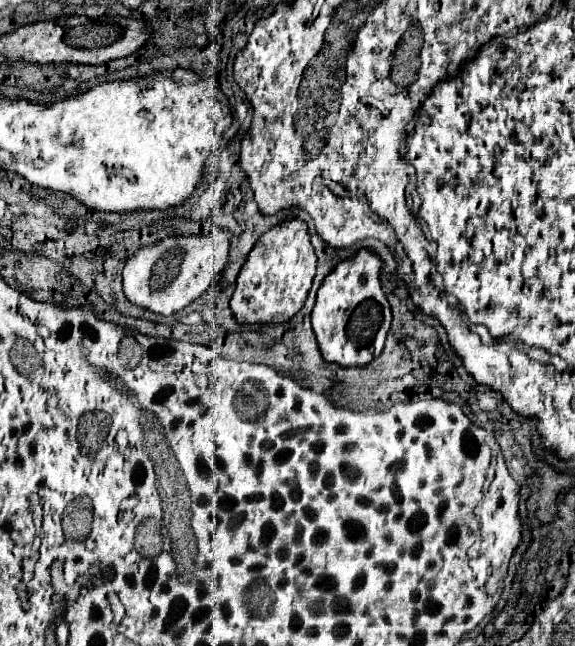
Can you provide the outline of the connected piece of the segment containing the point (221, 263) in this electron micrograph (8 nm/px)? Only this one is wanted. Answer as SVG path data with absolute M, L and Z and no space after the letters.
M212 230L204 236L164 238L152 246L138 250L124 268L124 296L154 314L172 316L192 304L202 292L208 290L212 280L222 276L230 252L228 230Z

